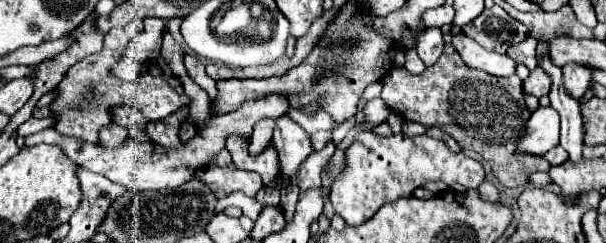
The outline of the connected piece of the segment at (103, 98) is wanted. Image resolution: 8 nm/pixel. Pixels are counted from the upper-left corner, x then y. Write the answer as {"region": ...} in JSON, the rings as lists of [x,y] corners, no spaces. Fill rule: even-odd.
{"region":[[[113,28],[105,34],[101,52],[91,54],[69,68],[63,82],[57,86],[59,98],[51,104],[51,112],[57,118],[55,128],[61,134],[79,136],[87,142],[99,142],[99,128],[109,122],[107,114],[113,106],[127,104],[137,108],[147,120],[163,120],[165,116],[177,112],[181,106],[191,104],[191,100],[185,94],[179,96],[163,78],[151,76],[149,72],[141,74],[135,82],[121,82],[113,78],[109,74],[109,66],[113,66],[121,58],[127,44],[129,44],[129,36],[123,32],[123,28]]]}

